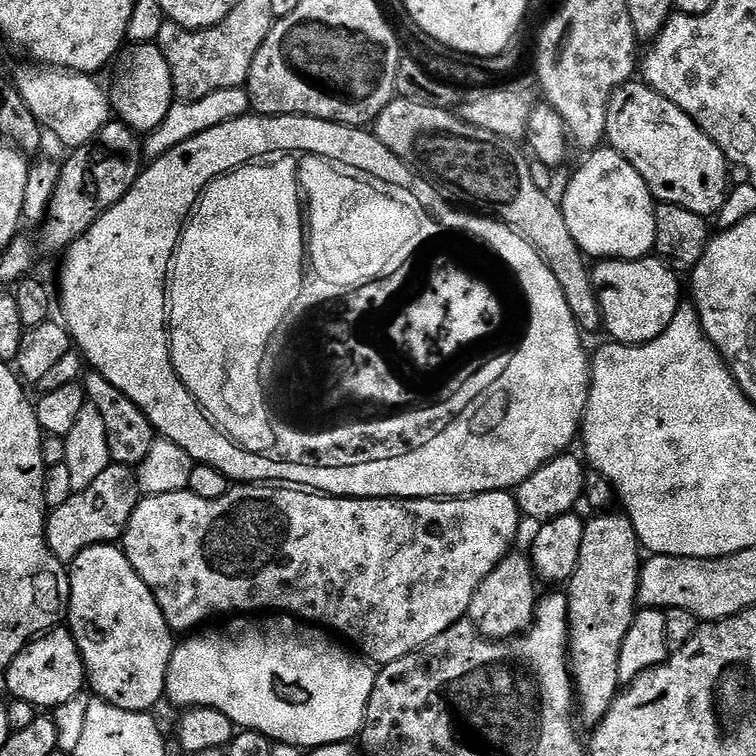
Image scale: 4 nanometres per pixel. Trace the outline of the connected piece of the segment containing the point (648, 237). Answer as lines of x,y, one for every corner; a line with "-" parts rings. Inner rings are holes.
601,146
589,151
584,165
573,174
564,188
564,200
559,201
570,238
578,242
581,252
593,261
602,260
643,260
653,255
656,247
656,204
652,191
646,186
642,174
622,158
610,146

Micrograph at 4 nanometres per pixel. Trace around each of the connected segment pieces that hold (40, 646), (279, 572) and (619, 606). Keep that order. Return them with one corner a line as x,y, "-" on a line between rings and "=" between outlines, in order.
53,630
31,640
8,667
6,679
9,697
30,702
38,710
55,710
85,691
84,663
71,631
=
240,488
240,492
227,492
222,494
222,498
198,498
198,494
185,490
174,494
154,494
140,499
134,514
130,514
130,522
124,527
122,547
138,578
142,578
146,586
150,586
173,633
191,633
207,625
204,623
211,616
227,617
229,614
267,612
287,614
309,625
319,626
333,633
341,632
346,639
353,640
361,648
359,651
373,665
383,666
398,662
398,658
406,658
467,617
474,590
478,590
486,574
490,574
490,570
494,570
494,566
498,566
498,562
505,560
509,552
513,551
515,544
512,543
520,532
520,523
520,508
516,504
515,495
508,490
479,492
477,496
459,498
403,500
401,504
344,504
344,500
316,500
316,496
300,496
300,492
276,492
276,488
=
604,510
593,520
589,519
584,526
582,534
582,554
578,554
578,566
574,570
571,580
566,584
566,595
568,598
568,659
572,669
572,683
576,689
576,698
578,701
578,716
581,721
584,720
589,726
595,726
600,723
600,719
608,713
613,700
616,698
617,692
621,691
622,685
618,678
618,654
622,650
622,638
626,636
626,630
632,625
632,619
636,617
638,605
636,602
636,587
638,586
638,578
640,577
640,566
642,563
642,545
638,534
634,530
632,520
623,511
620,510

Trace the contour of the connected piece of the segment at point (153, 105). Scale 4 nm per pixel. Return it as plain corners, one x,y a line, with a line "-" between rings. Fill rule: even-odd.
155,43
127,45
120,53
115,65
118,74
112,88
109,87
109,105
117,119
134,129
138,134
152,132
165,120
170,106
175,103
173,79
170,78
170,66
166,63

